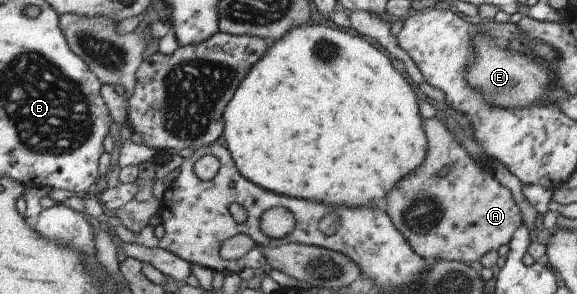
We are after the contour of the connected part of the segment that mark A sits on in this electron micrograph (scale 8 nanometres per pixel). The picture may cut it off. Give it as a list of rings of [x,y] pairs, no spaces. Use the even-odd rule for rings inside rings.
[[[426,119],[423,127],[430,137],[430,155],[427,162],[401,183],[397,183],[383,203],[383,207],[393,217],[395,226],[403,231],[403,235],[409,239],[411,247],[419,255],[432,262],[454,260],[470,264],[480,261],[490,251],[497,251],[503,245],[510,245],[515,231],[523,225],[520,207],[513,199],[511,190],[497,183],[491,173],[483,171],[481,167],[477,169],[476,161],[463,151],[463,147],[455,143],[455,139],[443,127],[440,119]]]

